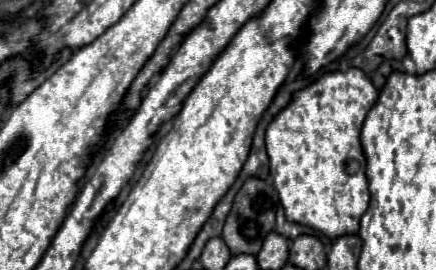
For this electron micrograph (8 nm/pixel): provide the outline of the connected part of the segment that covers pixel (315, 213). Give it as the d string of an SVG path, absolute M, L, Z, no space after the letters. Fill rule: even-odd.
M349 68L347 72L325 72L309 86L297 90L291 96L291 102L271 120L267 126L265 142L271 160L273 184L279 192L287 220L311 226L329 238L359 232L359 220L369 206L369 182L365 176L367 160L359 136L363 120L375 102L377 88L363 70Z

